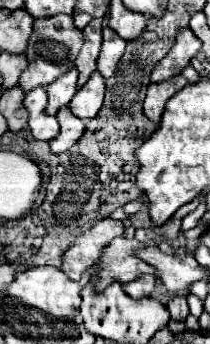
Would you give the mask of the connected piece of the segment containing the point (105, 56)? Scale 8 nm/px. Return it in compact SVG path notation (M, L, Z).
M107 17L103 19L103 45L101 45L101 53L99 53L99 59L97 59L97 71L101 73L103 79L111 77L119 59L123 57L125 53L125 41L113 33L109 27L107 27Z

